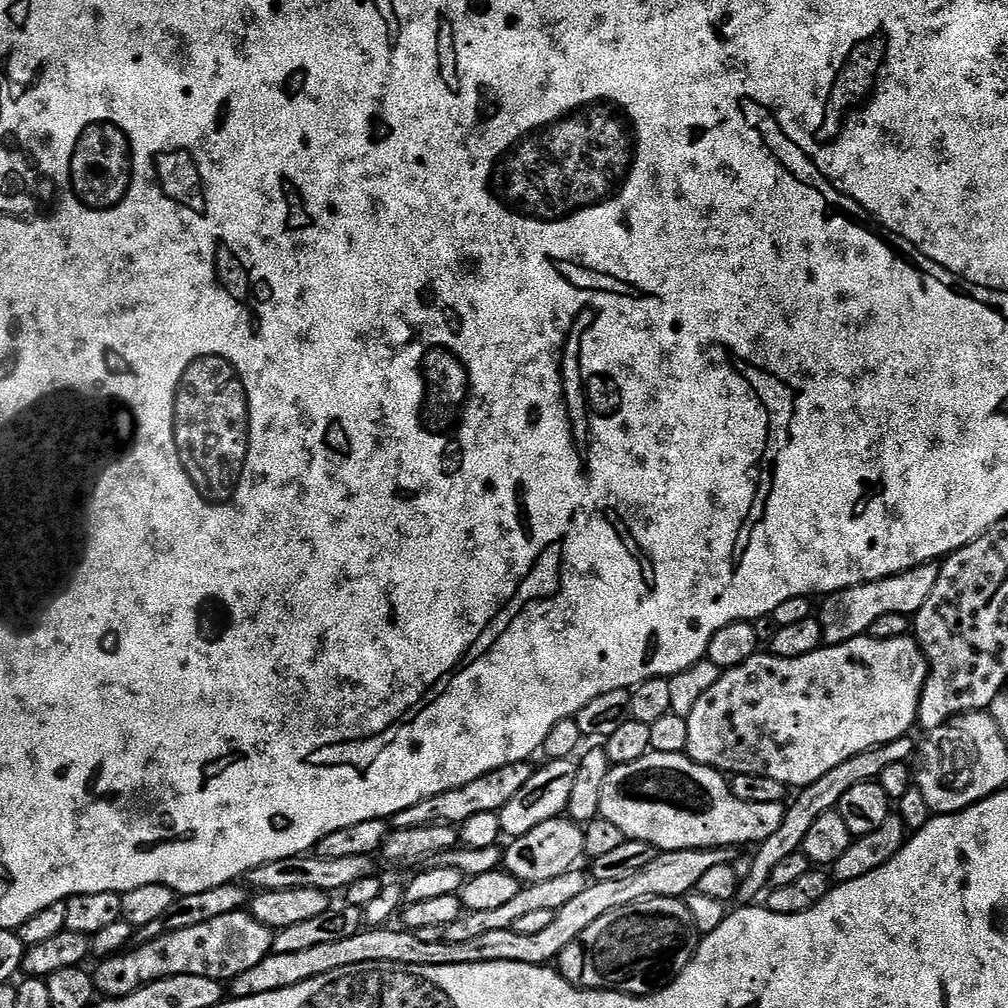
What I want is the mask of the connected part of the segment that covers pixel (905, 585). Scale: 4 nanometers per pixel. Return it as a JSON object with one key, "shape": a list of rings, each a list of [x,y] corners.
{"shape":[[[933,562],[911,568],[897,576],[887,576],[874,582],[859,584],[841,592],[834,592],[823,597],[824,605],[819,605],[818,619],[824,631],[824,644],[831,646],[853,640],[855,636],[871,633],[874,622],[882,618],[882,614],[902,614],[915,617],[918,610],[930,598],[930,590],[938,583],[940,564]]]}

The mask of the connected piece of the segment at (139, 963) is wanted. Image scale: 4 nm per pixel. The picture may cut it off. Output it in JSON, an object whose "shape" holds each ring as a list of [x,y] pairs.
{"shape":[[[239,910],[213,918],[198,926],[174,930],[145,945],[125,950],[115,956],[101,959],[92,972],[97,993],[104,998],[134,994],[147,984],[169,980],[175,976],[197,976],[231,982],[238,974],[254,970],[262,958],[271,956],[273,929],[262,926],[252,917],[251,911]]]}

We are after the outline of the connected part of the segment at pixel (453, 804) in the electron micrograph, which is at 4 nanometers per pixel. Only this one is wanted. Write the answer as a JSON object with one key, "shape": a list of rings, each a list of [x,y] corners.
{"shape":[[[531,763],[507,764],[490,774],[482,774],[482,778],[474,778],[474,782],[466,782],[466,786],[446,790],[446,794],[434,794],[434,798],[426,798],[418,802],[418,806],[410,806],[410,810],[402,810],[394,817],[396,828],[413,828],[414,826],[430,826],[431,824],[450,824],[459,826],[466,818],[474,818],[474,814],[483,812],[499,813],[501,808],[530,782],[534,771]]]}

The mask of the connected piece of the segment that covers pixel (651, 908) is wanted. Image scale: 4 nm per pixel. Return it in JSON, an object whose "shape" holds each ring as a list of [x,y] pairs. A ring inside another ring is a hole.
{"shape":[[[659,896],[649,900],[639,900],[630,906],[622,906],[618,910],[610,910],[610,914],[602,914],[602,918],[598,918],[598,922],[593,922],[592,925],[586,926],[586,930],[582,930],[582,934],[578,934],[578,938],[574,938],[574,942],[570,942],[570,946],[566,946],[566,950],[562,950],[558,961],[558,971],[561,976],[566,978],[566,982],[570,982],[576,988],[623,992],[625,996],[652,996],[655,992],[660,992],[665,986],[672,983],[672,979],[692,961],[693,956],[696,954],[697,943],[698,933],[694,926],[694,918],[690,918],[690,910],[684,905],[683,899],[674,896],[670,898]]]}

